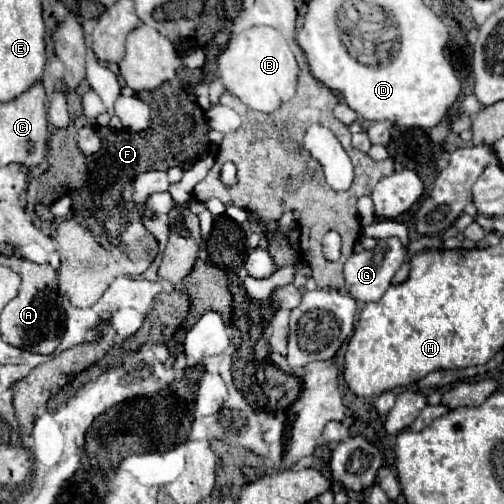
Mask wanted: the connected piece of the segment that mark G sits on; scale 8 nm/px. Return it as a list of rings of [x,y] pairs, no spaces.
[[[394,238],[380,240],[378,250],[372,248],[372,250],[352,254],[344,264],[346,292],[358,302],[378,302],[384,296],[384,292],[390,288],[392,278],[396,270],[402,266],[402,262],[404,262],[404,246],[400,244],[400,240],[394,240]]]

